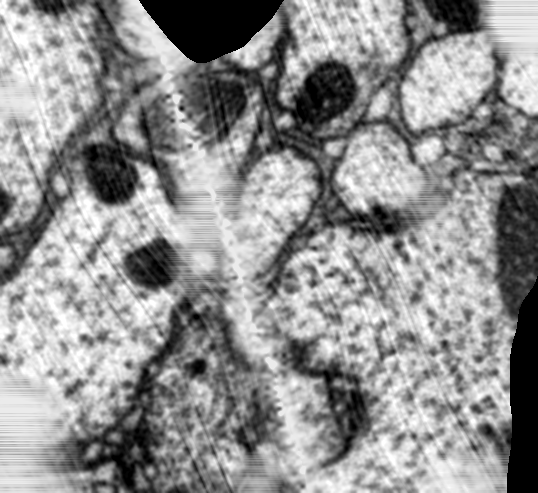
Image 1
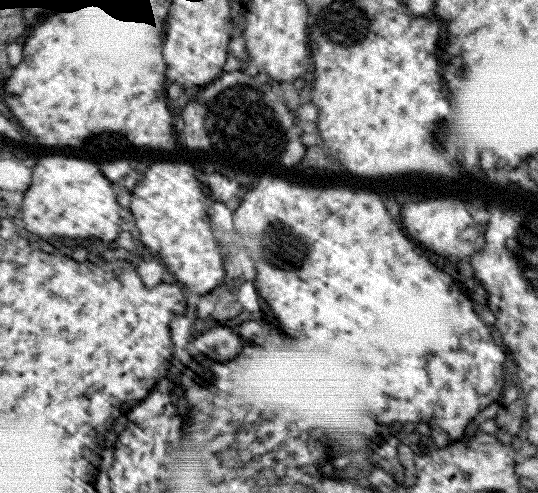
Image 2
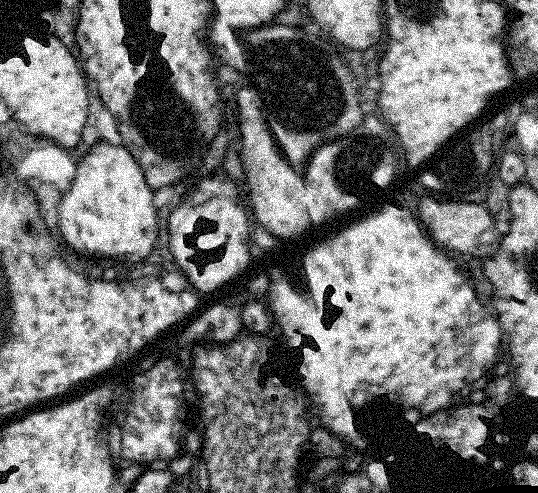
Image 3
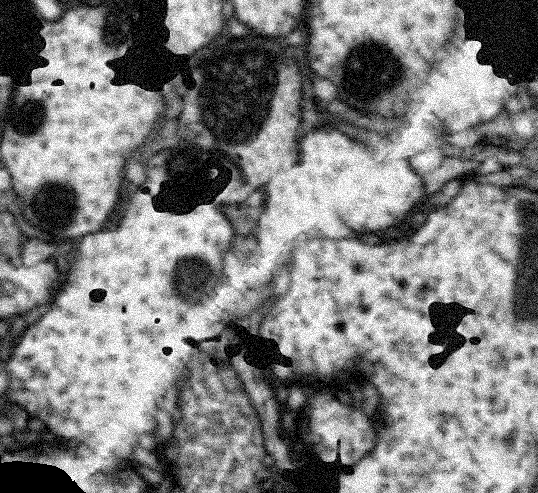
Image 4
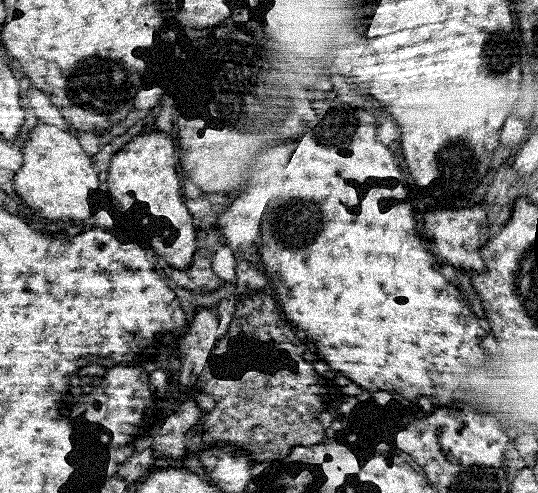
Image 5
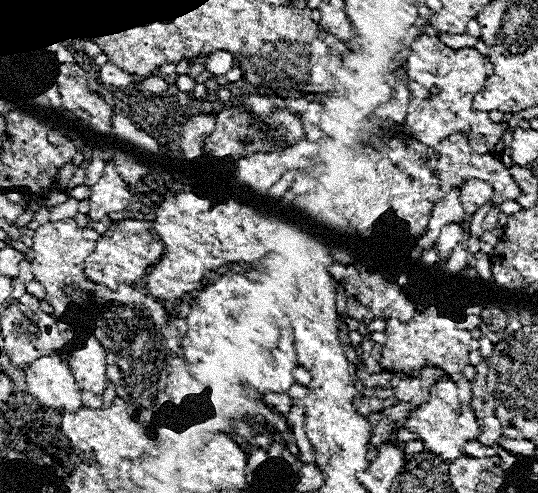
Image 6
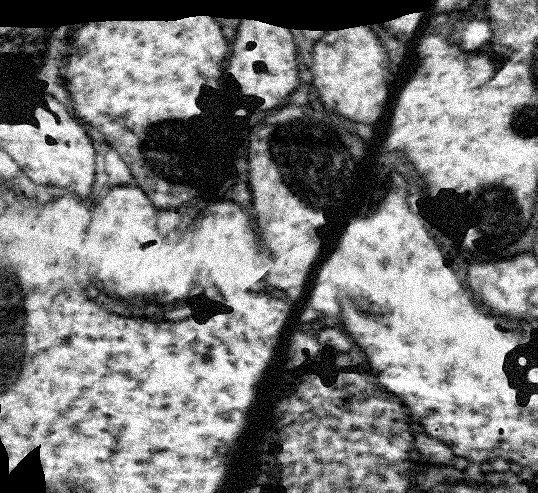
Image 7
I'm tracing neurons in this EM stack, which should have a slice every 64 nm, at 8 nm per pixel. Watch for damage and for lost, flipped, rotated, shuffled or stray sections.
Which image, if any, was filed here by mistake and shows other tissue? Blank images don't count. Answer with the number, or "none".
6

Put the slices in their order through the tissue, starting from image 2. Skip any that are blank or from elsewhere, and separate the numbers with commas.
2, 3, 7, 1, 5, 4

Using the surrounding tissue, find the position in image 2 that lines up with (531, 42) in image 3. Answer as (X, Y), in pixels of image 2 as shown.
(470, 58)

